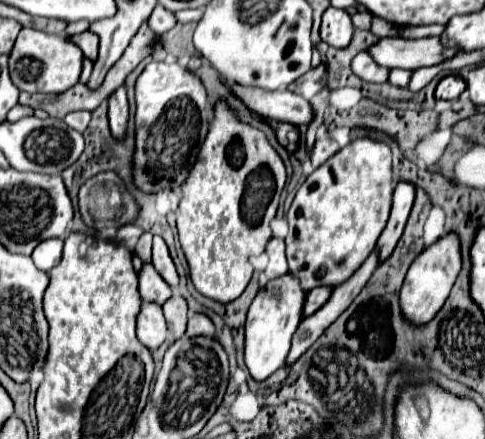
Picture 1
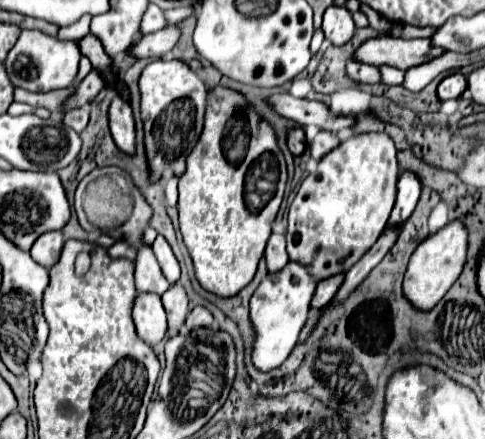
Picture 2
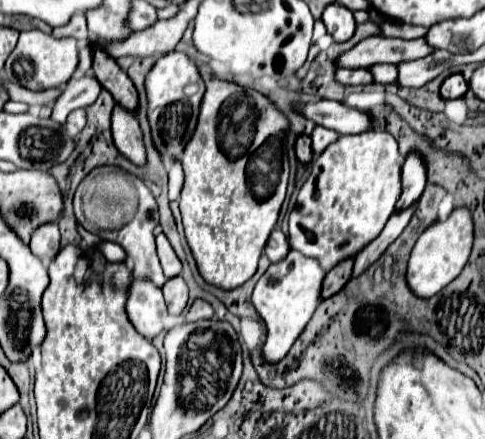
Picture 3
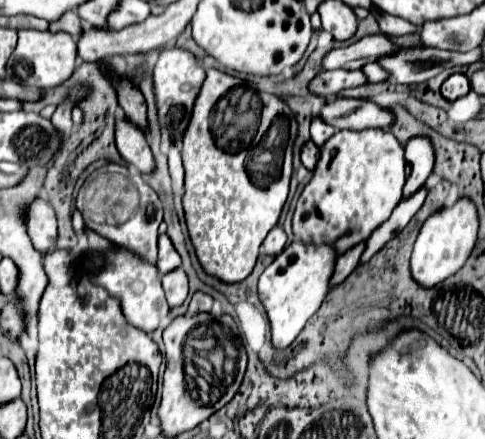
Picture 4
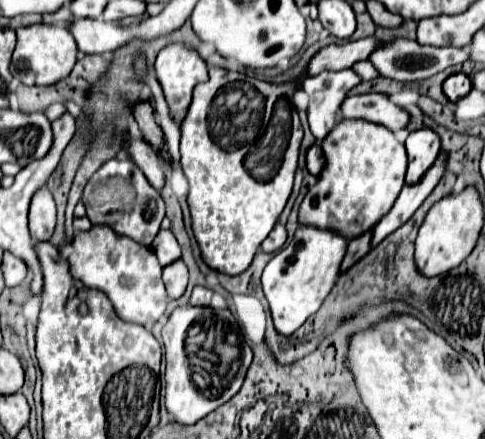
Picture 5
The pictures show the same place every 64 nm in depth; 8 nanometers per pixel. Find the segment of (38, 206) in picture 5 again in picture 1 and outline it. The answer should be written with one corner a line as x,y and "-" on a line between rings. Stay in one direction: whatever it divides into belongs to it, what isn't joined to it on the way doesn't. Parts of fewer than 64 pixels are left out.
50,238
44,240
42,244
38,244
32,252
32,260
36,264
36,268
50,272
62,258
62,238

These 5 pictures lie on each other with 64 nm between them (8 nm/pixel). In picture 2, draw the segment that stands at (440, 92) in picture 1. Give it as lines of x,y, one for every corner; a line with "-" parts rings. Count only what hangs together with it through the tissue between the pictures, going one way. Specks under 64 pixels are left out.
456,72
452,76
446,76
440,84
438,84
438,96
440,100
450,100
450,98
460,98
462,92
466,90
466,78

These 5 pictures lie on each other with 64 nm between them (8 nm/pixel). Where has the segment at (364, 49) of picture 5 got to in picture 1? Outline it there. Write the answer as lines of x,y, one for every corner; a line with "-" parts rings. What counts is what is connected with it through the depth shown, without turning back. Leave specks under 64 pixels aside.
394,36
394,38
382,38
368,52
380,66
418,70
418,68
442,64
444,60
454,58
460,52
460,48
456,46
446,48
440,42
440,36
420,38
420,40
408,40
402,36

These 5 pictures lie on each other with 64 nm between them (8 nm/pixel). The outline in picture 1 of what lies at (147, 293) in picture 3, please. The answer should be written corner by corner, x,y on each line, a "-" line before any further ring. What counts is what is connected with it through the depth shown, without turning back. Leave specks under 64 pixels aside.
142,304
138,314
138,340
152,352
166,340
166,322
158,304

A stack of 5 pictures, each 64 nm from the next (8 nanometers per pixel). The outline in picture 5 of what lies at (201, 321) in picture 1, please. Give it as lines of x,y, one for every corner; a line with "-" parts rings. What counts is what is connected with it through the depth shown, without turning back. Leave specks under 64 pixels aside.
196,286
196,288
192,290
190,304
192,304
192,306
210,306
210,298
212,298
212,290
202,288
202,286

